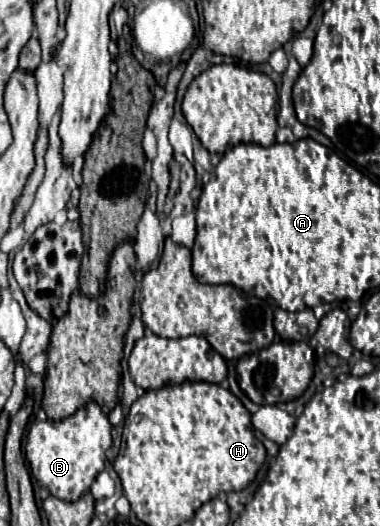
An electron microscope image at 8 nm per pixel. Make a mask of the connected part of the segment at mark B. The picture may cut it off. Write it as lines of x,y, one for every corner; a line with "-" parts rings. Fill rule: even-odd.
89,401
75,415
51,425
51,421
33,421
27,433
25,457
33,477
63,501
77,501
105,469
105,451
111,447
111,423
95,401

